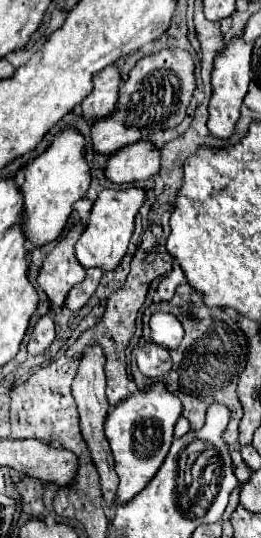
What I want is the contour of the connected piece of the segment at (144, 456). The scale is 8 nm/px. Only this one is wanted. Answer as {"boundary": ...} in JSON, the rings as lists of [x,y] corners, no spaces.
{"boundary":[[[152,382],[150,386],[136,390],[108,412],[106,438],[114,454],[116,474],[120,478],[116,502],[122,504],[126,500],[132,500],[150,482],[154,472],[158,472],[172,446],[174,426],[180,416],[182,402],[178,400],[178,396],[168,392],[164,382]]]}

